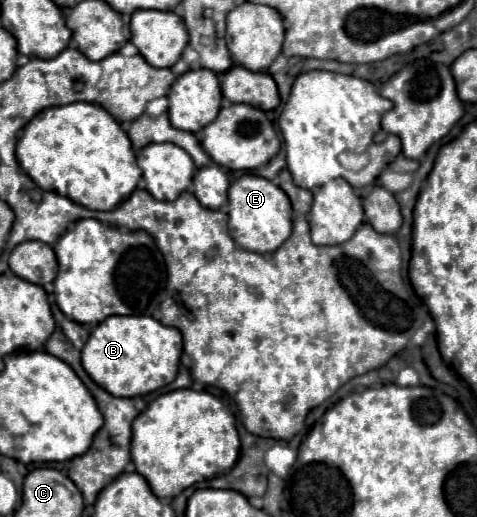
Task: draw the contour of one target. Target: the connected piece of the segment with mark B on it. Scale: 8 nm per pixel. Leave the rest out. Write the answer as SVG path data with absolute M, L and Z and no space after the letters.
M109 316L91 332L81 362L93 382L109 394L133 398L171 384L177 376L181 352L183 338L177 328L165 326L151 316Z

